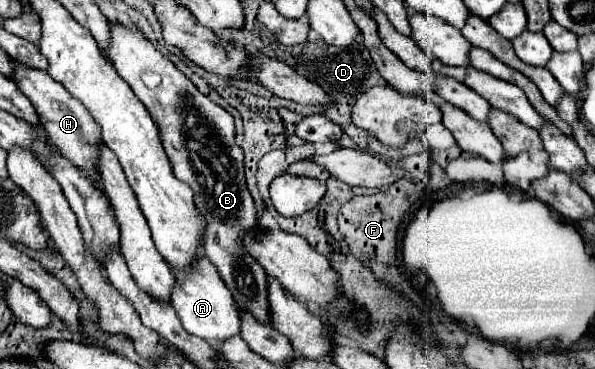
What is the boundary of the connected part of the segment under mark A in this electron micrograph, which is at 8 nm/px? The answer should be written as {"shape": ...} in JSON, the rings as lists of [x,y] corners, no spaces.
{"shape":[[[197,258],[197,262],[189,270],[173,270],[177,276],[177,288],[173,290],[173,308],[185,326],[185,330],[197,338],[213,346],[221,346],[221,342],[239,336],[241,332],[241,312],[229,294],[229,288],[221,282],[215,266],[211,266],[205,258]]]}

